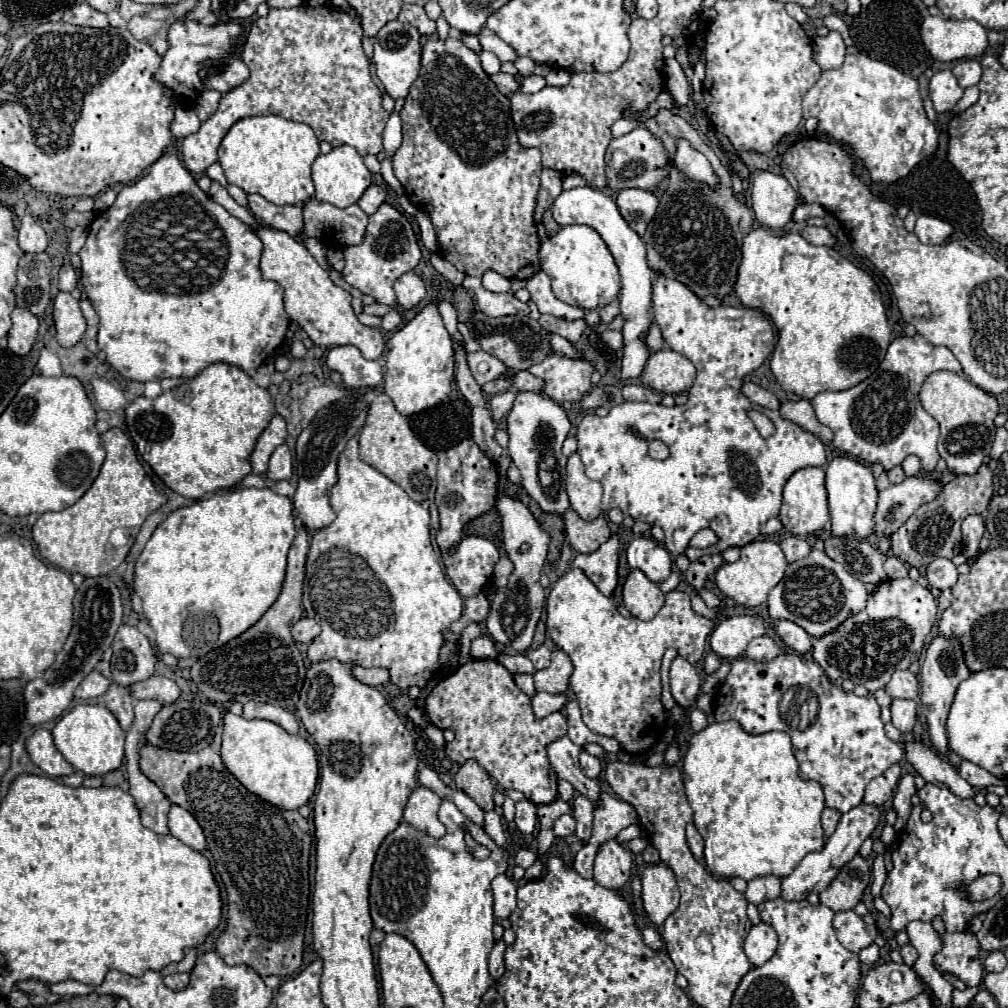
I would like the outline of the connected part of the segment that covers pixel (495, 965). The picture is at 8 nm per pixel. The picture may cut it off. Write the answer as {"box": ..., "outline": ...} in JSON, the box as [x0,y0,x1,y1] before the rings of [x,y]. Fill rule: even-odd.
{"box":[488,940,506,982],"outline":[[[500,940],[494,944],[492,952],[490,952],[490,960],[488,960],[488,972],[492,976],[494,982],[498,982],[504,974],[504,950],[506,950],[506,944]]]}

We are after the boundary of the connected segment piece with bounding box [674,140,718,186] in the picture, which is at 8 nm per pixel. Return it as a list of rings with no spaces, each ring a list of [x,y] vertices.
[[[680,140],[678,142],[678,150],[676,150],[674,162],[684,172],[686,178],[704,180],[710,186],[716,186],[718,184],[718,178],[716,178],[714,170],[710,168],[710,162],[706,160],[706,156],[700,154],[698,150],[690,148],[690,144],[686,140]]]

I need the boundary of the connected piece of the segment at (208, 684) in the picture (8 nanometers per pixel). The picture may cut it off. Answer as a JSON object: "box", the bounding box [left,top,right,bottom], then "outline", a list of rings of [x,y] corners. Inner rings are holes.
{"box":[190,530,308,710],"outline":[[[298,530],[294,544],[288,552],[288,568],[282,584],[282,592],[268,612],[242,636],[226,642],[224,646],[208,652],[190,668],[192,682],[210,702],[268,702],[286,710],[292,710],[298,702],[298,694],[306,680],[306,668],[302,654],[292,640],[290,628],[302,618],[302,580],[304,562],[308,554],[308,532]],[[230,698],[230,700],[228,700]]]}

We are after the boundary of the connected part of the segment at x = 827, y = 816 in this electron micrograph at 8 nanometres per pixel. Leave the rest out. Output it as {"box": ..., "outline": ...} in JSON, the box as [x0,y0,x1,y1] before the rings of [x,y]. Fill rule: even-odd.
{"box":[822,808,840,838],"outline":[[[824,808],[822,812],[822,828],[824,828],[824,838],[830,838],[836,830],[836,824],[840,820],[840,812],[838,810],[832,810],[832,808]]]}

